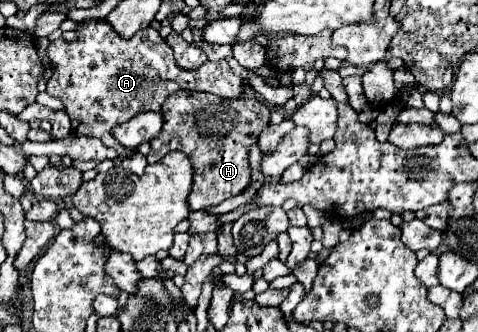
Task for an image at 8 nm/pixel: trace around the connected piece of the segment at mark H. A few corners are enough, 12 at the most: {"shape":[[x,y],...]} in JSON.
{"shape":[[177,90],[149,162],[181,150],[191,210],[241,194],[271,110]]}

